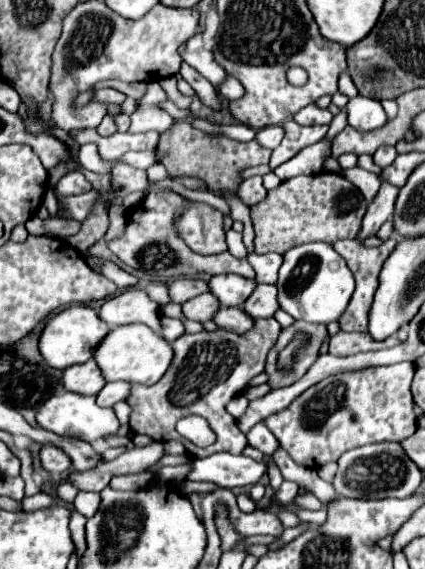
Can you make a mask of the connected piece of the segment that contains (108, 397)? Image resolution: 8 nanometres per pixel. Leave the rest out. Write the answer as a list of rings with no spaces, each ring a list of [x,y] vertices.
[[[116,381],[116,383],[106,383],[104,389],[96,395],[96,403],[100,407],[112,407],[118,401],[126,401],[130,395],[132,385],[126,381]]]

